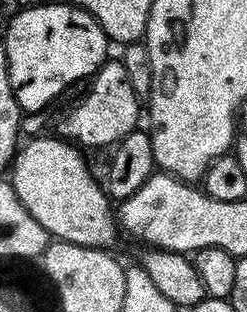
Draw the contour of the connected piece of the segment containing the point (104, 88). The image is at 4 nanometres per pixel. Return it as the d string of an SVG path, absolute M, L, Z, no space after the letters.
M109 58L105 60L104 65L100 67L99 70L96 71L96 75L91 77L87 81L86 87L88 87L88 93L85 94L84 97L81 98L80 101L77 102L76 108L72 108L68 113L65 114L64 117L60 120L60 132L59 135L63 137L63 139L69 142L75 142L77 145L85 146L84 144L89 144L92 148L104 148L107 149L109 146L115 146L122 138L126 138L126 134L130 134L131 132L137 131L138 125L136 124L139 120L142 120L142 100L141 97L136 95L136 91L134 90L134 86L130 86L130 77L126 75L126 66L122 61L118 58Z

